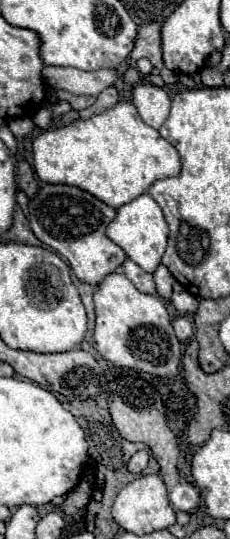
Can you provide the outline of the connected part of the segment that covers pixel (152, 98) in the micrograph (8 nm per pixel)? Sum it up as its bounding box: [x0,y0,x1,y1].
[132,83,170,129]

